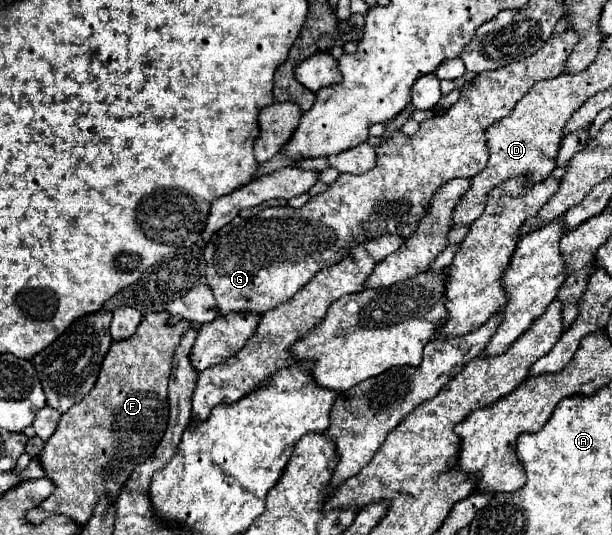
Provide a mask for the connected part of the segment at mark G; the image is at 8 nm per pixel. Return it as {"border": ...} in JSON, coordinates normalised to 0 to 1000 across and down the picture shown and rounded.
{"border":[[[925,56],[892,75],[886,93],[866,105],[863,112],[830,120],[824,127],[814,127],[810,135],[791,135],[778,142],[768,161],[752,168],[752,187],[732,209],[725,209],[722,217],[716,213],[706,224],[693,224],[686,232],[686,243],[673,258],[650,247],[647,254],[614,273],[618,303],[608,318],[588,329],[556,325],[552,336],[542,348],[536,348],[529,363],[507,370],[507,378],[490,393],[477,385],[431,389],[425,400],[405,411],[389,404],[373,422],[359,426],[333,460],[337,520],[356,564],[359,587],[438,583],[454,568],[474,561],[513,516],[513,508],[552,493],[572,471],[575,460],[595,456],[598,449],[611,449],[627,437],[650,437],[670,445],[683,426],[686,411],[699,400],[706,366],[722,344],[729,344],[735,333],[771,333],[794,310],[801,295],[794,277],[794,243],[817,221],[830,217],[840,206],[843,191],[873,161],[873,153],[918,138],[922,116],[944,75],[948,75],[944,60]]]}

